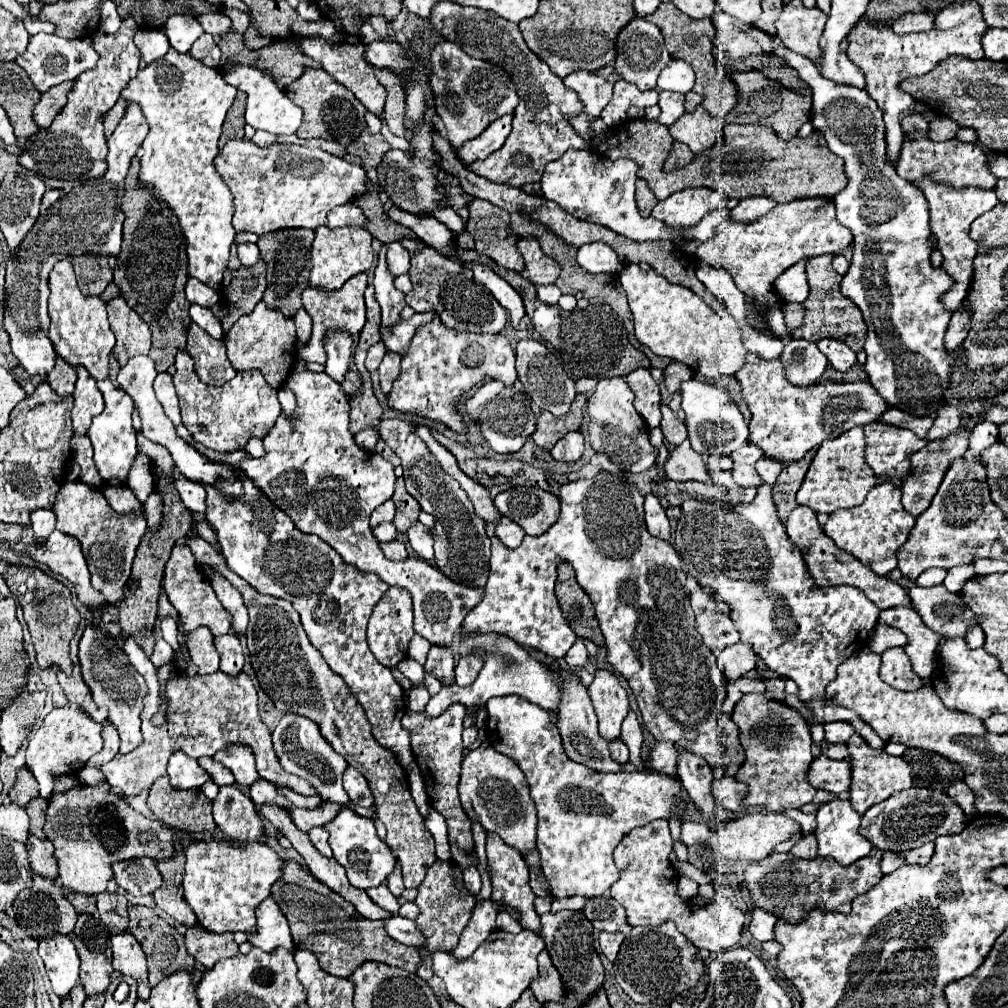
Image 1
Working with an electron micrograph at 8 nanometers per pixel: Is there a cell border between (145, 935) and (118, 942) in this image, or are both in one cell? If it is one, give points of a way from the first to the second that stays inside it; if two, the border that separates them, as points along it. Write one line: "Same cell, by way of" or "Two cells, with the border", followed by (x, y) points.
Two cells, with the border (127, 932), (134, 935), (136, 941), (138, 941), (138, 943), (142, 946), (142, 949), (144, 950), (147, 959), (148, 977), (151, 988)

